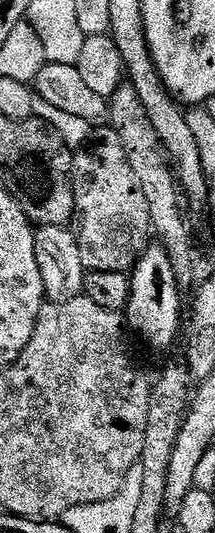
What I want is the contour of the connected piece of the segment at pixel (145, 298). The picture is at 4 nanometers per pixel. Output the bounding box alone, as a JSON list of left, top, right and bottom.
[129,246,182,348]

